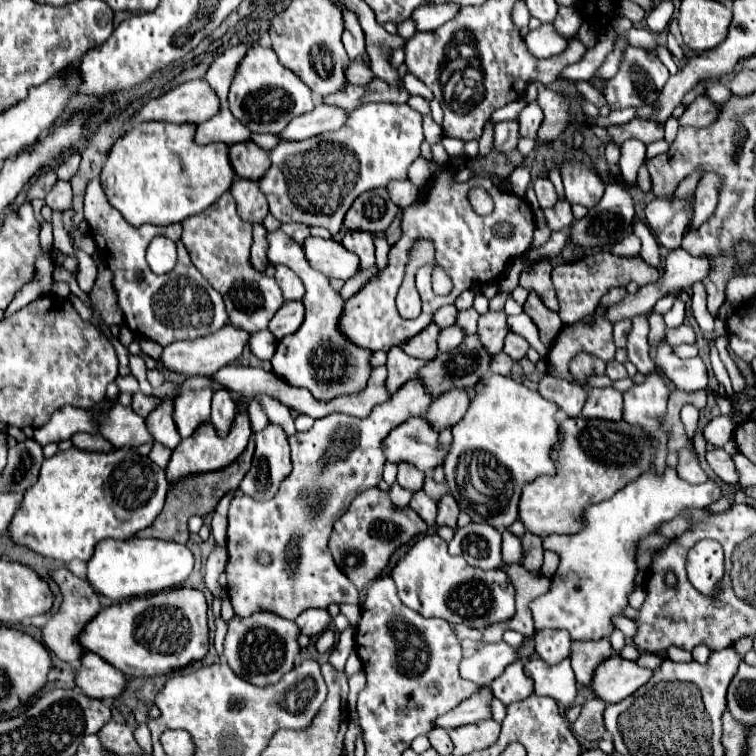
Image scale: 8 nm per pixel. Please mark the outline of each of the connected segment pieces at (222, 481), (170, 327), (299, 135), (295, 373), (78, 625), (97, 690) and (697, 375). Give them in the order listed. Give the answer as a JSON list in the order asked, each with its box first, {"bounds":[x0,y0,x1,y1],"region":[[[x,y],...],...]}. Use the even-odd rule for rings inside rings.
[{"bounds":[138,441,254,543],"region":[[[254,441],[248,443],[246,451],[234,461],[230,463],[226,469],[214,471],[214,473],[204,473],[198,477],[188,477],[186,481],[178,481],[168,489],[168,497],[166,497],[166,505],[160,513],[160,517],[154,521],[152,529],[144,529],[142,533],[138,533],[138,537],[152,537],[152,539],[164,539],[164,541],[174,541],[174,543],[186,543],[188,541],[188,519],[192,515],[208,515],[216,509],[218,501],[230,493],[232,489],[238,489],[242,477],[248,473],[250,469],[250,461],[252,461],[252,453],[254,453]]]},{"bounds":[84,179,226,347],"region":[[[92,179],[88,183],[86,197],[84,197],[84,217],[86,217],[88,225],[90,225],[90,233],[92,233],[94,241],[98,245],[100,259],[114,273],[114,287],[116,287],[116,293],[118,293],[118,305],[124,311],[126,325],[128,325],[128,329],[134,335],[142,335],[142,337],[152,339],[152,341],[160,343],[162,347],[166,347],[166,345],[170,345],[174,341],[180,341],[180,339],[194,339],[194,337],[202,337],[202,335],[214,333],[222,325],[226,325],[226,307],[224,307],[222,295],[202,277],[202,273],[198,273],[198,269],[194,267],[194,263],[192,263],[192,259],[190,259],[190,255],[188,255],[188,251],[184,247],[184,243],[178,241],[180,235],[182,235],[182,225],[180,223],[166,225],[166,227],[148,225],[148,223],[140,225],[140,227],[128,225],[128,221],[122,219],[122,215],[118,213],[118,209],[114,209],[110,205],[100,179]],[[156,235],[166,235],[168,239],[178,241],[178,261],[176,261],[176,267],[170,273],[166,273],[166,275],[150,273],[150,267],[146,265],[146,250]]]},{"bounds":[280,101,348,141],"region":[[[318,101],[314,111],[304,113],[302,117],[296,117],[294,121],[290,121],[290,125],[280,133],[280,139],[302,141],[328,131],[338,131],[346,125],[346,119],[348,119],[348,113],[342,107],[326,105]]]},{"bounds":[266,231,370,401],"region":[[[268,231],[266,241],[268,241],[268,249],[266,249],[268,261],[288,265],[304,281],[306,287],[306,295],[304,295],[306,319],[296,333],[278,341],[276,353],[272,357],[274,373],[286,379],[286,383],[292,387],[306,387],[316,399],[322,401],[328,401],[342,393],[360,391],[370,377],[370,367],[368,367],[370,351],[354,349],[352,345],[346,345],[346,341],[342,341],[336,323],[338,323],[338,313],[342,313],[344,301],[328,285],[328,277],[324,277],[322,273],[314,271],[308,265],[300,243],[296,243],[282,231],[272,231],[272,233]]]},{"bounds":[42,567,100,663],"region":[[[66,567],[50,569],[50,577],[52,577],[52,579],[56,581],[56,585],[60,587],[62,605],[60,605],[58,613],[52,615],[50,621],[42,627],[42,639],[44,639],[44,645],[48,647],[48,651],[52,651],[56,657],[60,657],[62,661],[74,663],[74,661],[78,661],[78,657],[84,653],[84,649],[74,643],[74,637],[82,631],[84,623],[90,621],[90,617],[94,617],[94,615],[100,611],[100,603],[98,603],[96,591],[88,585],[88,581],[76,577],[76,575],[74,575],[72,571],[68,571]]]},{"bounds":[76,653,126,699],"region":[[[84,653],[76,667],[76,687],[96,699],[112,699],[126,687],[126,677],[94,653]]]},{"bounds":[650,341,706,393],"region":[[[660,341],[658,345],[650,347],[650,359],[660,367],[680,391],[696,393],[706,389],[706,367],[700,357],[694,359],[680,359],[674,355],[674,351],[668,347],[668,341]]]}]

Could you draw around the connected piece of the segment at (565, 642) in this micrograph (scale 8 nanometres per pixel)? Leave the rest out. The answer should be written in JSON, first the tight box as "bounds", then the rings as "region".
{"bounds":[534,629,570,665],"region":[[[542,629],[534,637],[536,653],[550,665],[560,663],[570,655],[570,635],[562,629]]]}

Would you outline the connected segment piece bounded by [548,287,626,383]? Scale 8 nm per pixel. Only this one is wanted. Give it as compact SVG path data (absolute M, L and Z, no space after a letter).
M612 287L608 289L608 293L600 299L594 315L592 315L592 321L586 325L584 321L582 323L574 323L570 327L566 327L566 331L560 331L556 341L554 341L554 347L550 347L548 351L548 371L550 375L554 377L560 377L568 383L576 383L574 381L574 375L570 373L570 361L574 359L574 355L578 353L588 353L588 355L594 355L594 357L600 357L602 361L612 361L614 359L614 351L616 351L616 345L614 345L614 339L612 339L612 325L610 321L606 321L606 309L616 305L618 301L622 301L622 297L626 295L626 287Z

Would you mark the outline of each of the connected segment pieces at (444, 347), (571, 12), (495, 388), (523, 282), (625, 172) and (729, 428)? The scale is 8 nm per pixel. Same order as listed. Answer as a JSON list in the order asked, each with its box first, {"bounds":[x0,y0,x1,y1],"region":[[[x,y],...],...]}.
[{"bounds":[438,325,466,351],"region":[[[458,325],[446,327],[440,331],[438,347],[440,347],[440,351],[452,351],[454,347],[458,347],[464,341],[464,337],[466,337],[466,333],[462,327],[458,327]]]},{"bounds":[554,7,580,37],"region":[[[560,7],[558,15],[554,19],[554,29],[562,35],[562,37],[570,37],[576,35],[580,29],[580,17],[578,17],[578,9],[574,7]]]},{"bounds":[442,375,558,531],"region":[[[490,375],[476,385],[466,415],[452,427],[454,441],[448,447],[442,465],[450,495],[458,501],[460,509],[472,517],[472,521],[488,523],[498,531],[504,531],[518,519],[518,499],[522,485],[536,479],[538,475],[556,471],[554,463],[550,461],[550,447],[558,439],[556,411],[558,407],[554,407],[552,401],[542,399],[540,393],[530,391],[526,385],[514,381],[512,377]]]},{"bounds":[520,257,558,311],"region":[[[544,257],[535,264],[533,271],[528,271],[524,277],[520,277],[520,287],[538,291],[542,303],[548,309],[558,311],[558,299],[556,299],[556,291],[550,279],[550,271],[552,271],[551,262]]]},{"bounds":[620,139,646,187],"region":[[[628,139],[622,143],[622,157],[620,157],[620,171],[622,171],[622,181],[626,187],[636,187],[636,173],[644,161],[646,155],[646,145],[638,139]]]},{"bounds":[704,417,736,447],"region":[[[716,417],[712,419],[706,429],[704,429],[704,439],[706,443],[712,443],[714,447],[724,447],[732,435],[734,435],[734,429],[736,429],[736,423],[730,421],[728,417]]]}]

